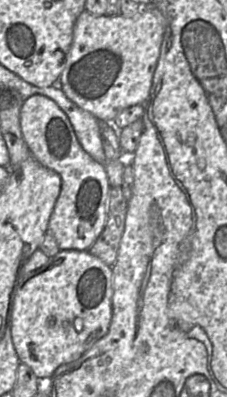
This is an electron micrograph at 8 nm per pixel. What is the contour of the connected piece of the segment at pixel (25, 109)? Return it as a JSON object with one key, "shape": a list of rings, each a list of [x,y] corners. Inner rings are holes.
{"shape":[[[33,94],[24,100],[20,110],[22,136],[31,156],[42,166],[53,170],[61,178],[61,189],[48,223],[48,232],[55,238],[60,250],[88,251],[102,233],[108,208],[109,181],[105,164],[95,161],[81,147],[67,115],[49,97]]]}

